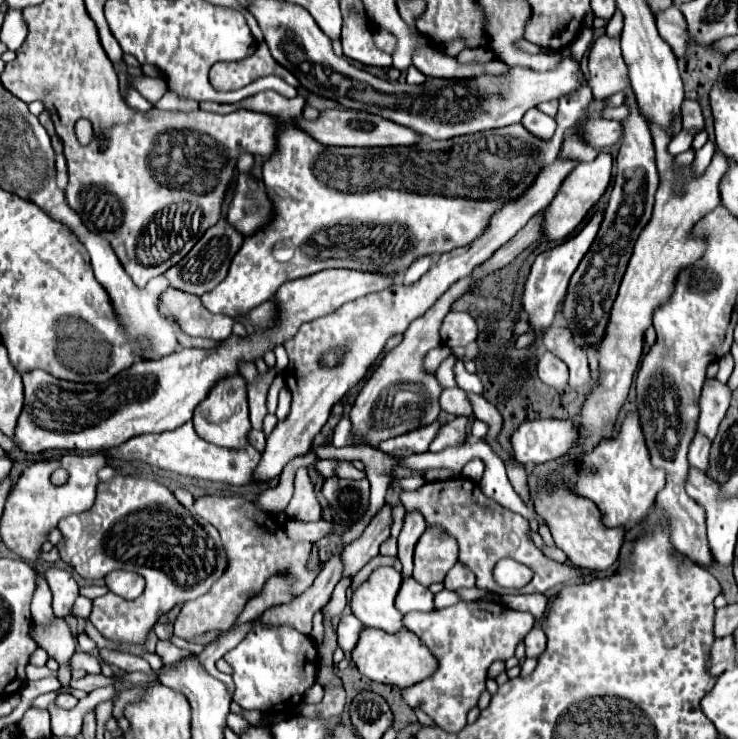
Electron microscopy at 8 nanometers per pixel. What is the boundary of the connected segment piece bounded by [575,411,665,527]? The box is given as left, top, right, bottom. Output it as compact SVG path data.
M633 411L625 417L619 437L601 441L591 453L583 455L579 465L579 481L575 493L601 503L601 519L607 527L627 527L629 523L641 523L655 503L657 493L665 485L665 473L651 465L641 429L639 415Z

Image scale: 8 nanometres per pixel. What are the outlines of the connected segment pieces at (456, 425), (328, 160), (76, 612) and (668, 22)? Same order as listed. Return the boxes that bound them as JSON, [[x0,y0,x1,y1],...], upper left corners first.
[[429,417,469,453],[199,85,593,317],[71,597,92,619],[655,5,689,57]]

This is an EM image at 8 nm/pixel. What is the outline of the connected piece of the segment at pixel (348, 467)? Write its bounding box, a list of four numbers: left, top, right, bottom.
[335,461,365,479]

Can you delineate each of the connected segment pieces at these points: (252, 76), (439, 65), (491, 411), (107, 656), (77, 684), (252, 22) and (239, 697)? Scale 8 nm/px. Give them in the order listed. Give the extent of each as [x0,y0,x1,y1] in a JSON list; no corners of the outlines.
[[209,43,299,91],[413,47,509,79],[467,393,511,463],[99,651,153,675],[67,675,115,693],[242,10,264,43],[223,619,317,713]]

